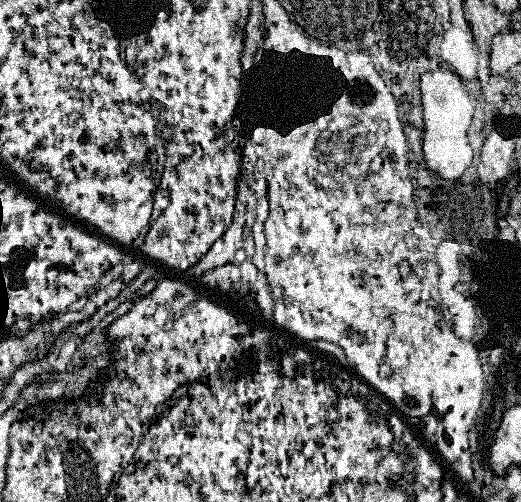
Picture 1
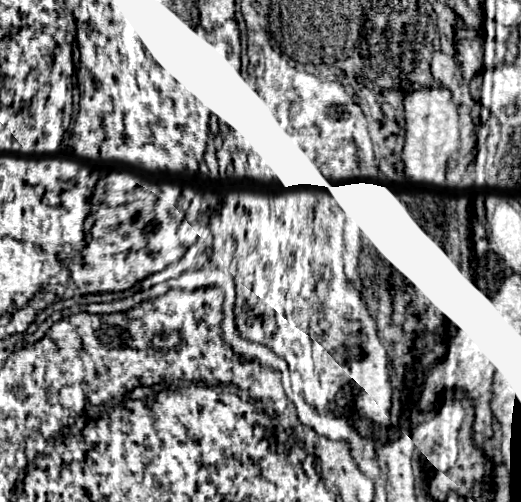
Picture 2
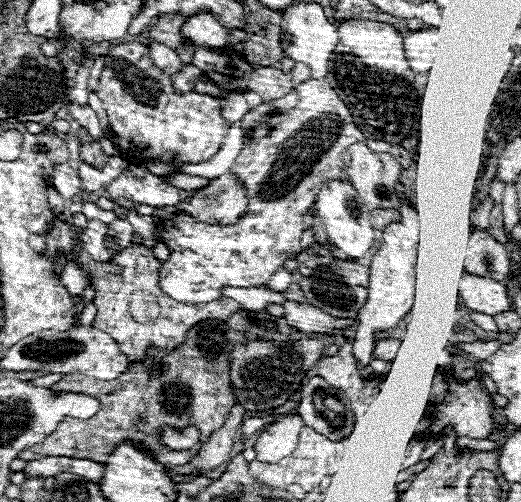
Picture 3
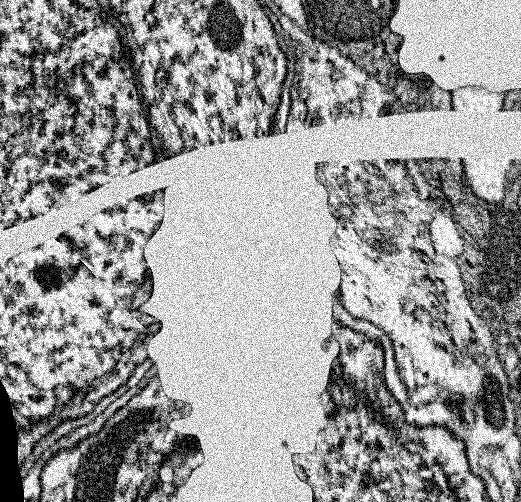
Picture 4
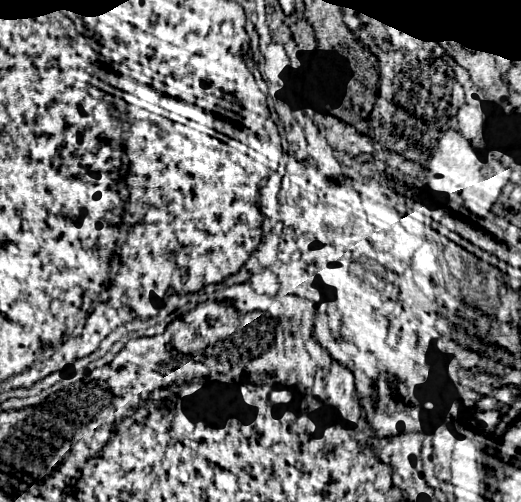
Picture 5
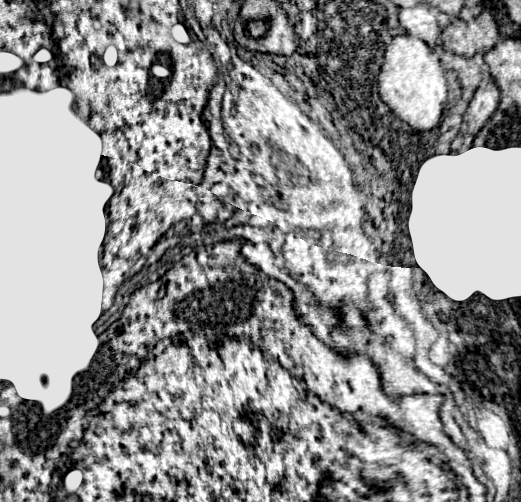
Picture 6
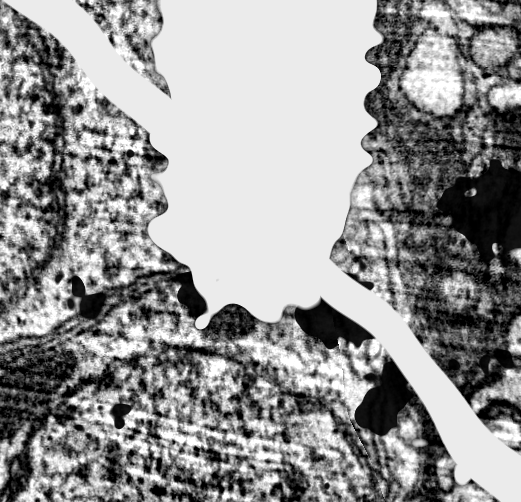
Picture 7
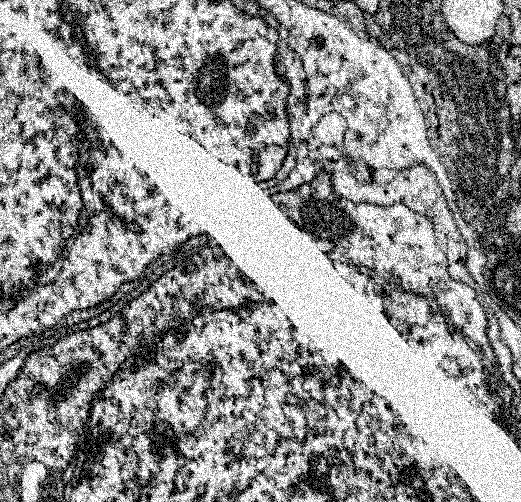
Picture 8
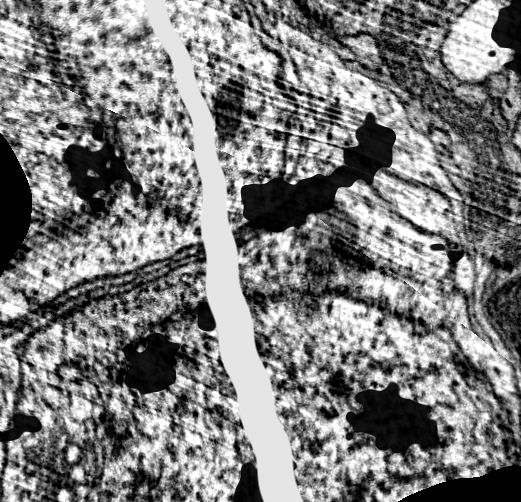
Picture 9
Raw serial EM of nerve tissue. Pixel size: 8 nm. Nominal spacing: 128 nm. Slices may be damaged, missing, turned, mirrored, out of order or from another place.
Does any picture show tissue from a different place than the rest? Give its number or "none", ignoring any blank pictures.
3

